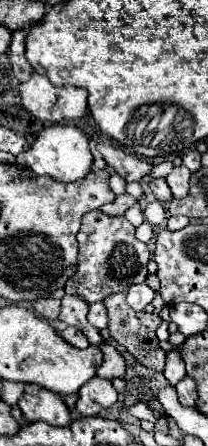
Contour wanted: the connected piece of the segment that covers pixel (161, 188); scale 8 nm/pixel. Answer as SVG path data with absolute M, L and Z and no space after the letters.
M154 178L154 180L150 180L148 186L158 196L158 200L162 200L162 202L172 200L172 192L170 192L170 188L166 184L166 178Z

